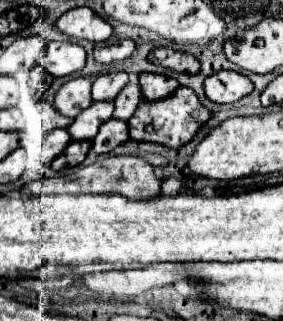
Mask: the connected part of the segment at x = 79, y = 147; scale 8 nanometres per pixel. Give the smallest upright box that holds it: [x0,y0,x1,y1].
[52,140,90,170]

